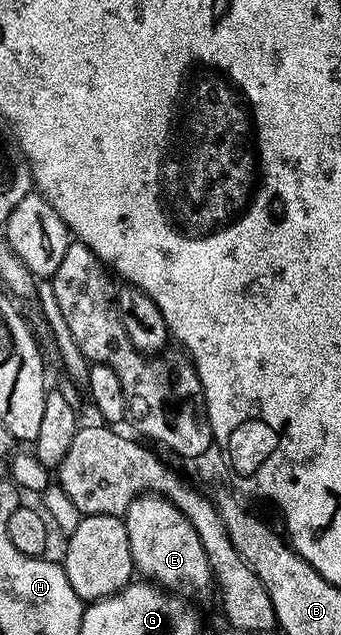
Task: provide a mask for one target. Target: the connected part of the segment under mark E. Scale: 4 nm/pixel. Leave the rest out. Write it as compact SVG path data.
M140 494L127 508L123 521L131 544L133 568L142 579L169 592L194 590L201 594L208 586L210 589L213 569L209 566L203 540L199 540L199 532L191 528L191 520L187 520L175 504L160 494Z

